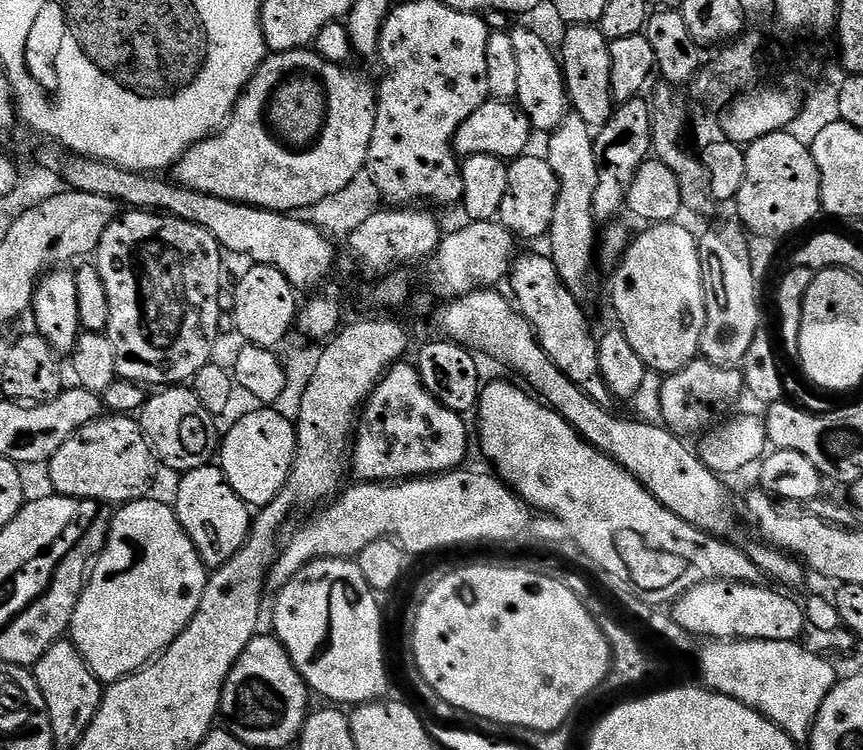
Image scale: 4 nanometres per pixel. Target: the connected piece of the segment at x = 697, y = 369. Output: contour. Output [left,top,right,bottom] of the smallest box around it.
[660,358,745,438]

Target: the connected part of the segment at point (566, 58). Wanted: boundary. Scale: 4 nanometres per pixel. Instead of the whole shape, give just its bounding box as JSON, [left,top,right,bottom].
[558,24,614,130]

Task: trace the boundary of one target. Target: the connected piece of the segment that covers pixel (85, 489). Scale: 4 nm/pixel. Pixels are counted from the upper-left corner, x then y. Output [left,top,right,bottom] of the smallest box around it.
[47,414,158,506]

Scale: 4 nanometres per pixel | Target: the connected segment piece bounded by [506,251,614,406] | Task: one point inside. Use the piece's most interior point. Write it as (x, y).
(561, 329)

